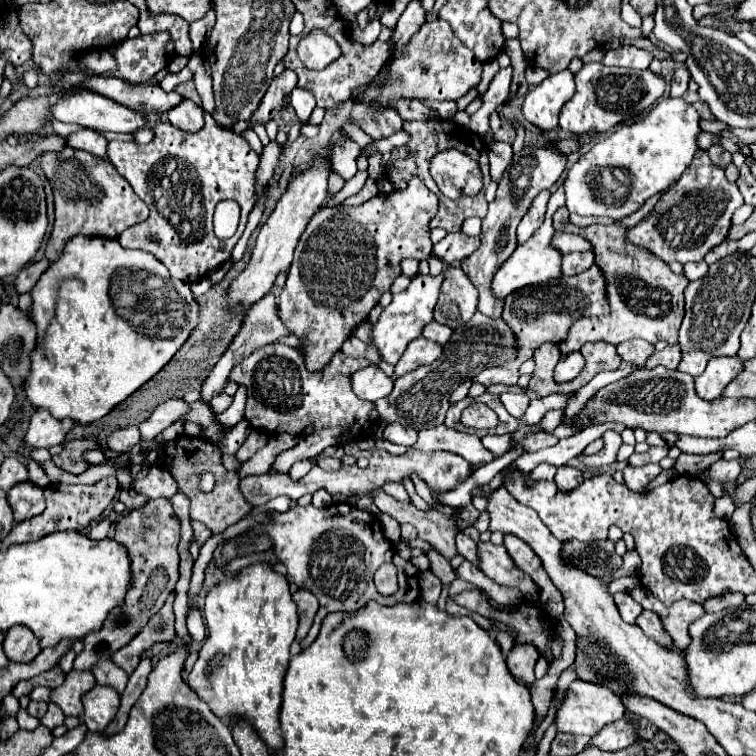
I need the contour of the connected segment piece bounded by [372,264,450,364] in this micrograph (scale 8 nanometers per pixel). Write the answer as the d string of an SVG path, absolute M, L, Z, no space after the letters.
M446 264L442 274L438 274L438 276L416 274L412 278L410 286L404 292L394 294L394 300L390 302L390 306L384 308L384 312L380 314L380 320L374 324L374 330L372 330L372 344L378 348L378 352L382 354L382 358L386 362L396 364L398 358L404 354L408 342L422 336L424 326L432 320L432 312L434 312L434 306L436 306L436 300L440 294L440 282L444 282L444 272L448 272L448 268L450 266Z

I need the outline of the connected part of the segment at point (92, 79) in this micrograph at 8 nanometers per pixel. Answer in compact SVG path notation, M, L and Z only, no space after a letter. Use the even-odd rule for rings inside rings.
M86 76L84 88L92 88L92 92L100 92L114 102L144 114L170 110L182 100L178 92L164 92L154 84L126 84L116 76Z

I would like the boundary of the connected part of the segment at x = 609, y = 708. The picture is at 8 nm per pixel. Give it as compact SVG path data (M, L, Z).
M576 680L570 684L570 688L566 692L566 700L562 702L562 706L558 710L556 726L558 726L558 732L594 736L594 732L600 732L600 728L604 728L606 724L620 720L624 716L624 712L626 712L626 708L622 706L618 696L610 688L604 688L598 684L588 684L586 680Z

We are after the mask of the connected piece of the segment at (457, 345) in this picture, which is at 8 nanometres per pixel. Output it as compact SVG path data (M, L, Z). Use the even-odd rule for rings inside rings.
M476 312L468 324L454 330L450 342L444 346L442 358L436 360L436 364L420 366L406 376L396 378L392 394L388 398L376 402L380 420L386 424L398 422L398 424L410 426L414 430L424 430L424 428L432 428L436 424L444 424L444 416L450 406L448 398L450 398L452 390L458 388L458 384L468 380L468 370L470 370L470 378L474 378L484 368L500 366L516 356L514 348L516 348L514 334L502 318L494 320L494 318L484 316L482 312Z

